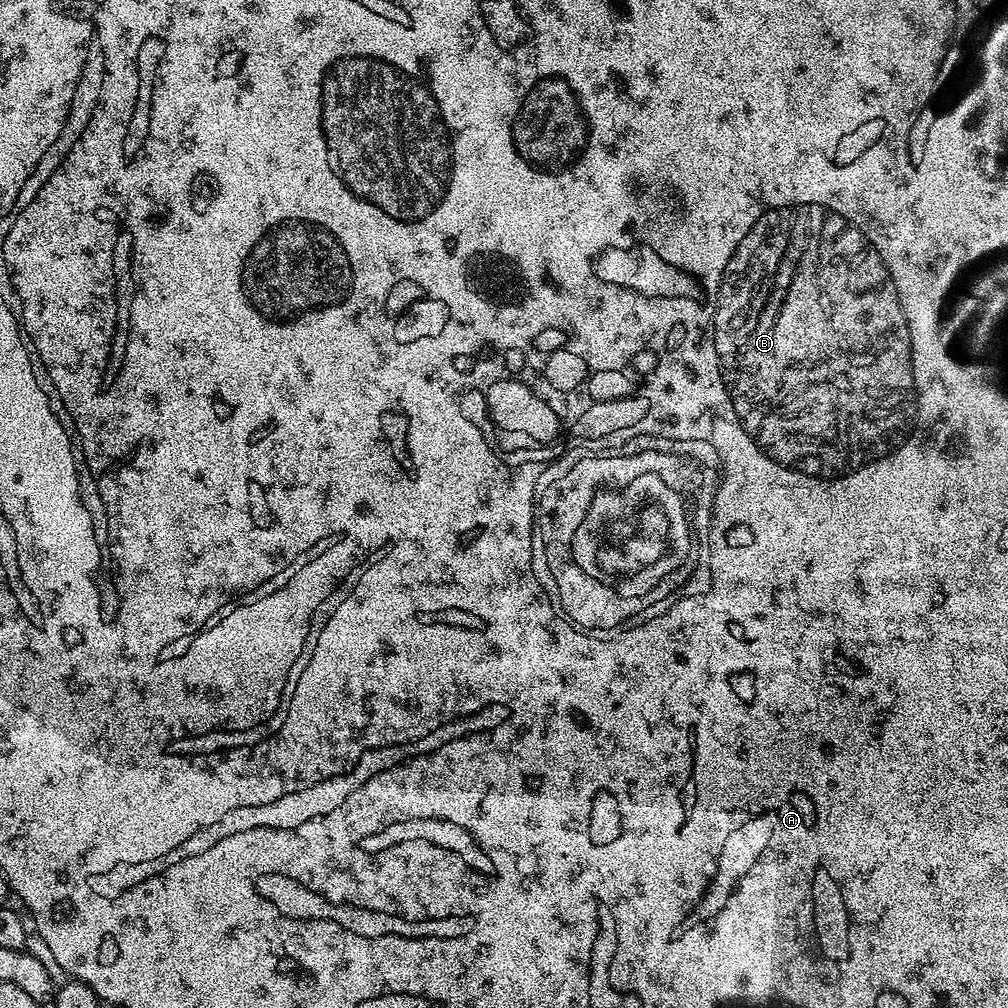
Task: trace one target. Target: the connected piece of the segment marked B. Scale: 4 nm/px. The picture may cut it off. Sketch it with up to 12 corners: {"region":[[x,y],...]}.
{"region":[[757,218],[712,335],[744,440],[830,482],[916,423],[870,241]]}

